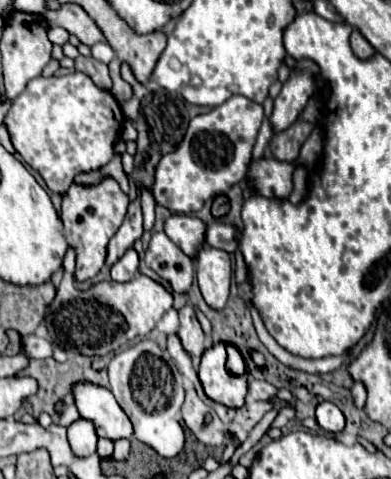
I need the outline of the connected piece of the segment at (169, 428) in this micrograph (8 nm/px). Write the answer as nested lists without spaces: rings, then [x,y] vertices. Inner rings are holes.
[[[141,341],[117,353],[109,363],[109,391],[131,419],[133,435],[161,457],[175,457],[185,443],[183,427],[177,421],[185,397],[179,383],[177,373],[173,375],[173,369],[163,359],[163,351],[153,341]]]

